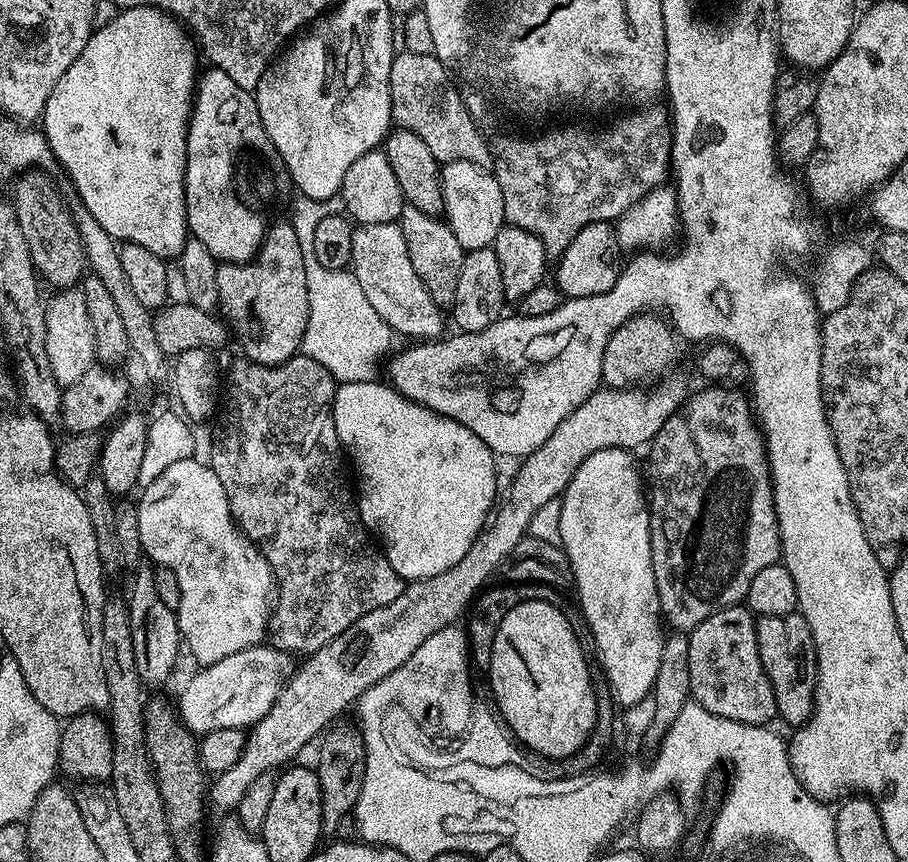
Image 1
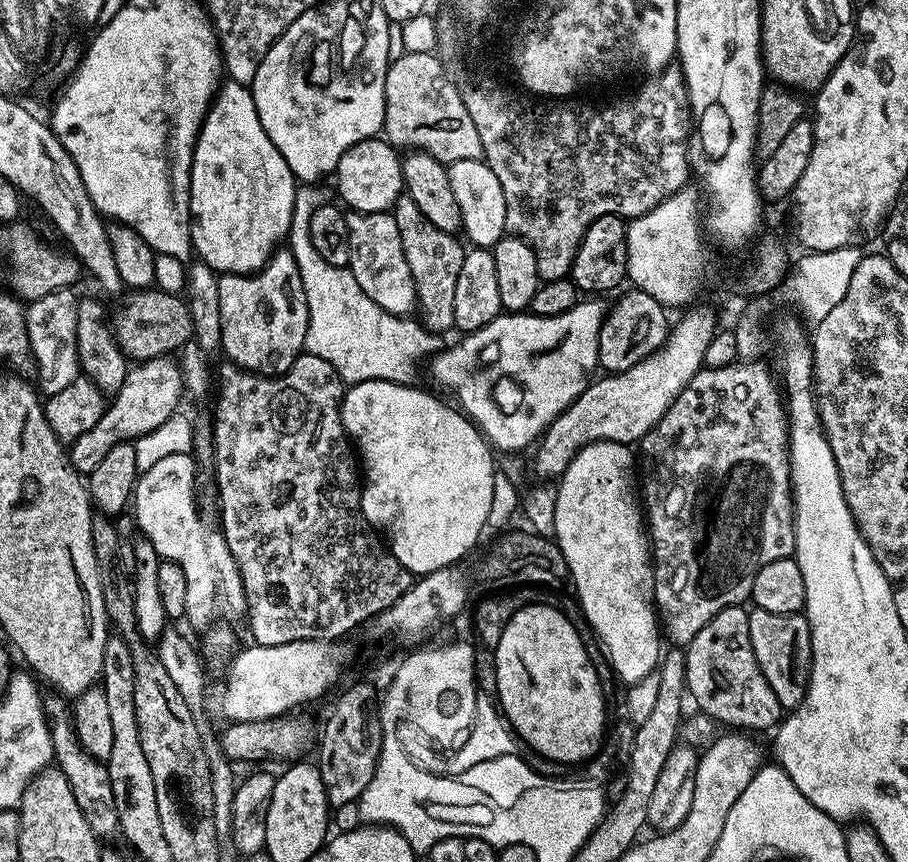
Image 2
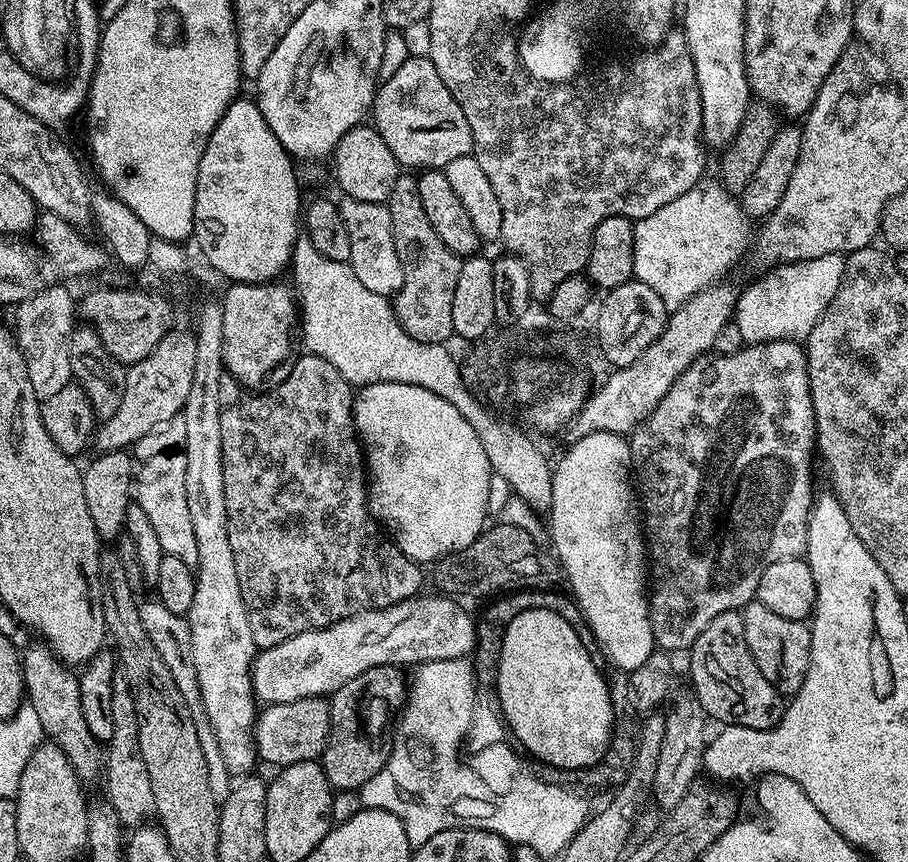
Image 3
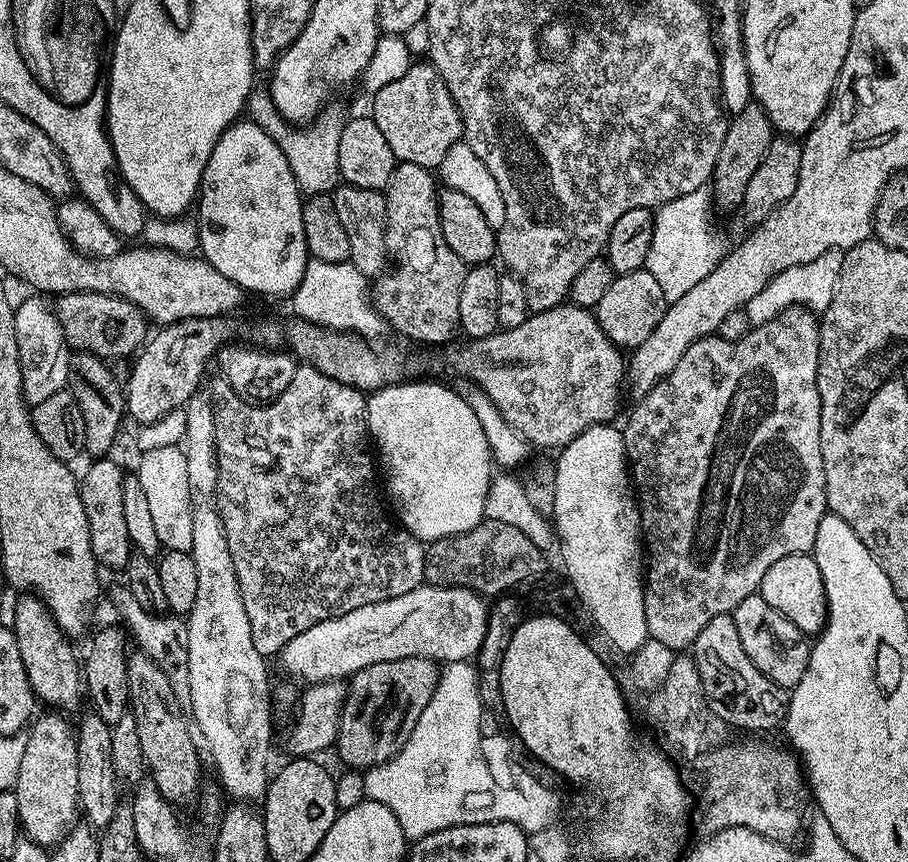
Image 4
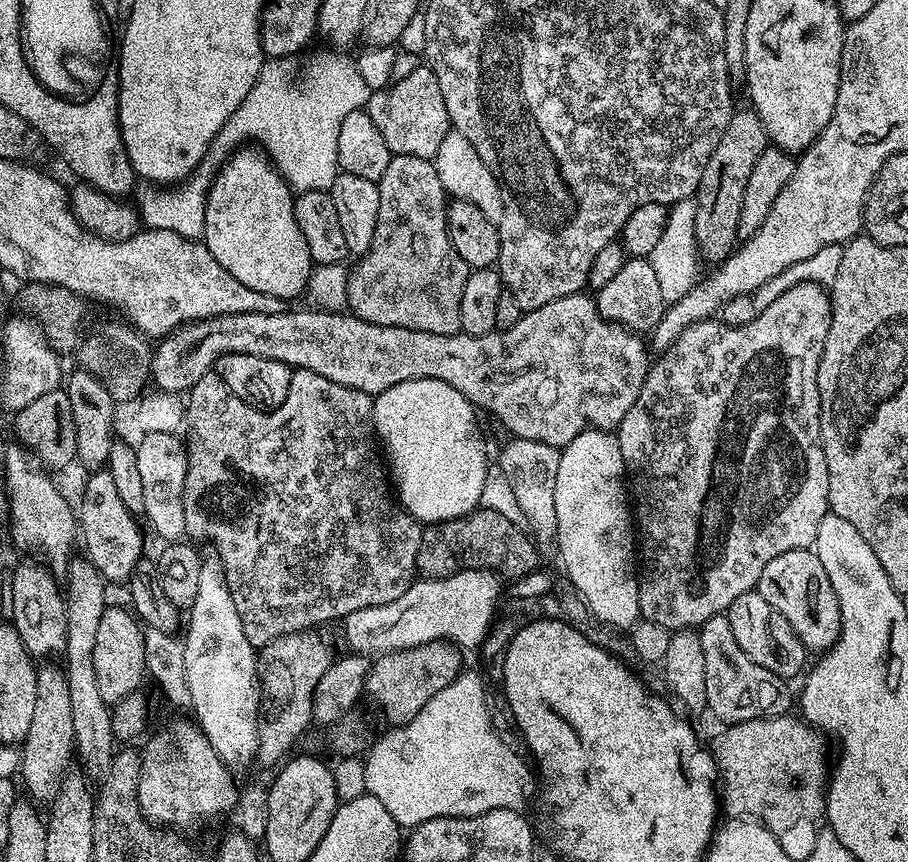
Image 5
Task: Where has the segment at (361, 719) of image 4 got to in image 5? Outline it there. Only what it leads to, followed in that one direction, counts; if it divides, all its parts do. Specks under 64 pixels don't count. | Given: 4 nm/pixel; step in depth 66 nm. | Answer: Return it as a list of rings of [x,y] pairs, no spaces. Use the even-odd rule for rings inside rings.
[[[435,640],[432,644],[414,646],[401,652],[387,652],[371,661],[368,677],[364,679],[364,692],[389,720],[389,725],[408,724],[416,716],[419,705],[430,702],[438,690],[450,686],[450,682],[460,676],[460,656],[461,649],[446,640]]]

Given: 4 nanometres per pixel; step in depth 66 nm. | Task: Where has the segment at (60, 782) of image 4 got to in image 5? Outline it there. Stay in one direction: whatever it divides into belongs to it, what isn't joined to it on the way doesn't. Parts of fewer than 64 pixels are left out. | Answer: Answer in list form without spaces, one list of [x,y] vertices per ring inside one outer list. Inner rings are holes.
[[[41,667],[36,673],[36,681],[38,698],[34,698],[34,719],[30,721],[30,734],[26,734],[20,752],[18,776],[24,779],[24,788],[33,801],[51,802],[56,799],[60,781],[65,779],[64,767],[74,760],[74,714],[70,714],[70,690],[63,667]]]

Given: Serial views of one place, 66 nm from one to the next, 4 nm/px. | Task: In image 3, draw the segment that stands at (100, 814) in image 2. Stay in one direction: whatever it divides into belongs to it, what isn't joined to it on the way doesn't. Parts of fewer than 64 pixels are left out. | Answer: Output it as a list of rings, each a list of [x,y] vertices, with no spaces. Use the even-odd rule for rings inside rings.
[[[35,642],[22,652],[24,666],[24,691],[27,703],[34,706],[38,718],[42,722],[45,737],[57,744],[70,758],[70,766],[74,766],[76,776],[81,782],[99,781],[104,771],[105,749],[101,741],[96,740],[86,726],[86,718],[82,718],[82,694],[80,693],[80,677],[71,667],[52,652],[43,642]]]

